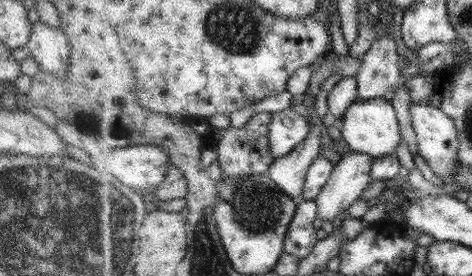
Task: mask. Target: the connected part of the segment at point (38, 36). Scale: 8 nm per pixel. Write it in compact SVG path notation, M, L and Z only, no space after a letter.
M40 21L31 25L27 44L29 57L37 62L40 70L65 78L69 70L69 41L63 31Z

